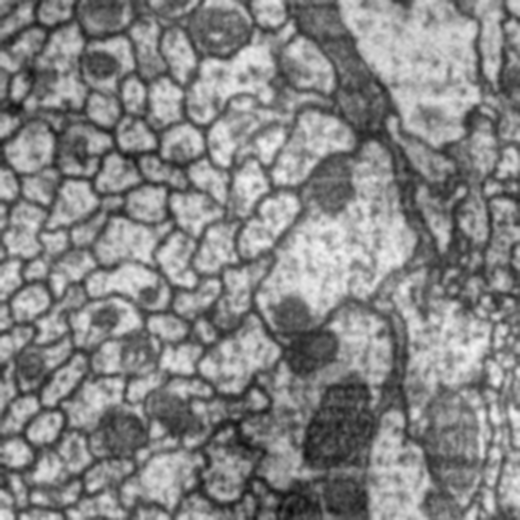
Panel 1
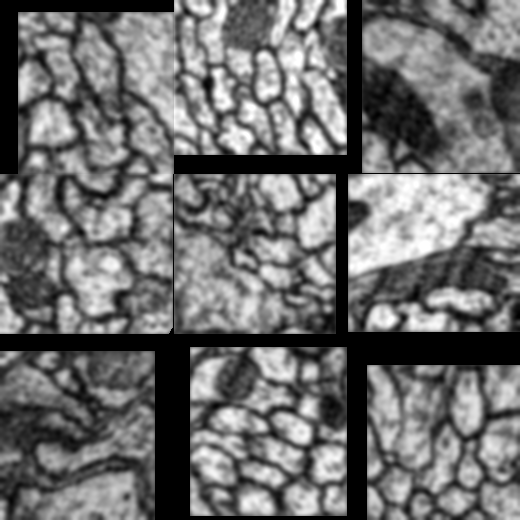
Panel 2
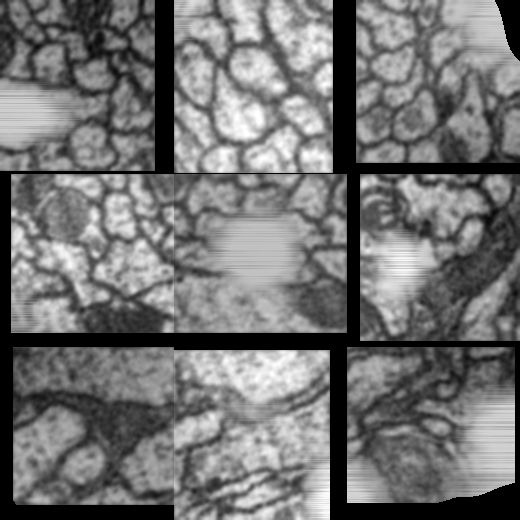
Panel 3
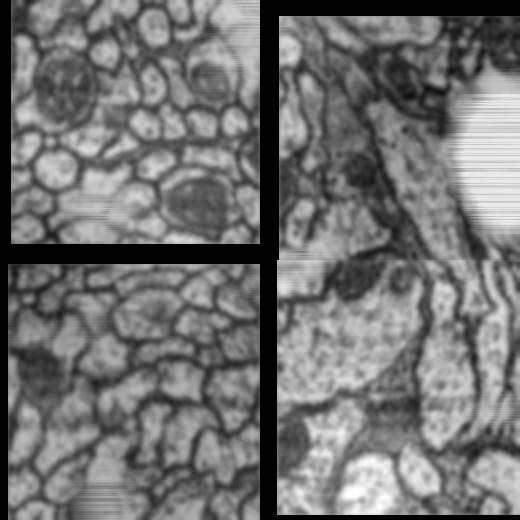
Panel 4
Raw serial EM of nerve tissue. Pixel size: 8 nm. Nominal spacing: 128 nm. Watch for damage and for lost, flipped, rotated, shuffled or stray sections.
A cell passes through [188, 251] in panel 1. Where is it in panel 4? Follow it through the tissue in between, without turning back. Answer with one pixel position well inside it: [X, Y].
[199, 294]

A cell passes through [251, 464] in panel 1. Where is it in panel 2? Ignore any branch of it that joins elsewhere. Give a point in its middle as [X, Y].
[106, 220]

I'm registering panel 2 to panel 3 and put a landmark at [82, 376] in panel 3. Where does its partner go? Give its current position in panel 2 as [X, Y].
[487, 141]

